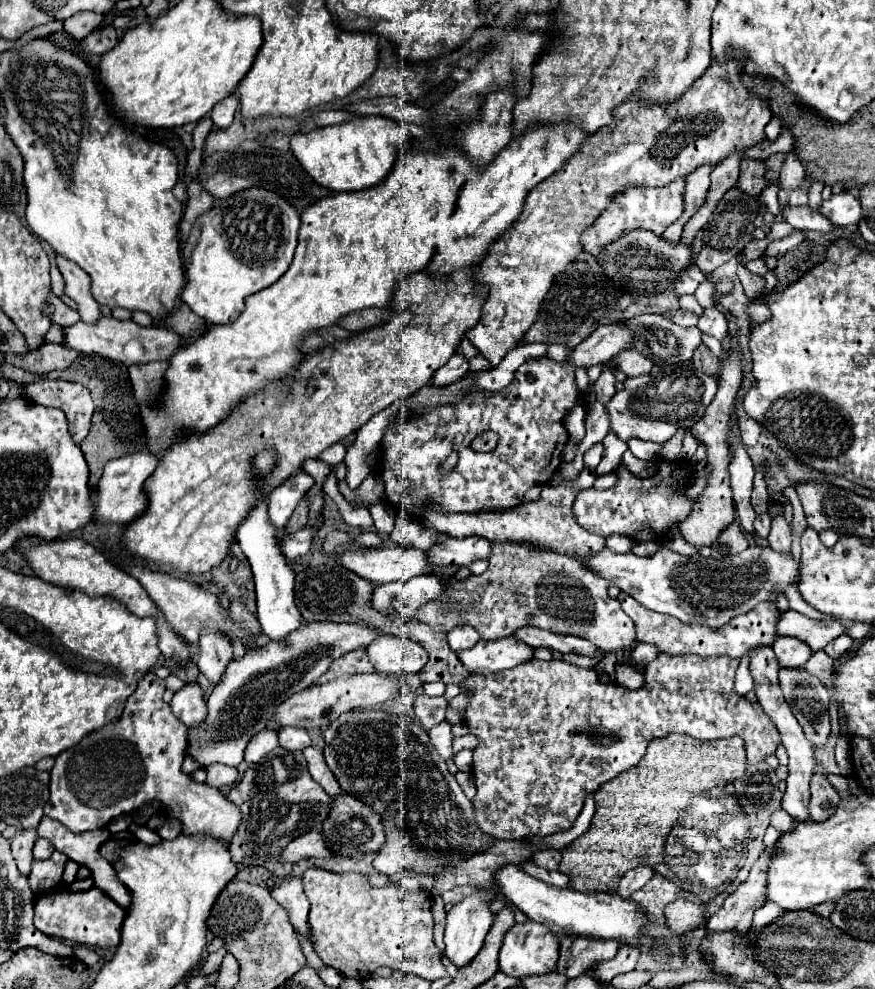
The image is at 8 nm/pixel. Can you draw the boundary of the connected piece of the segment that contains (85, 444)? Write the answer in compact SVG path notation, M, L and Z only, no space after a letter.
M81 354L73 360L73 364L67 370L51 372L47 374L47 378L79 382L91 390L95 412L93 412L91 430L87 438L81 442L81 450L91 470L91 478L89 478L91 488L95 488L95 484L99 482L99 476L103 474L103 466L107 464L107 460L145 450L143 448L143 420L139 420L139 406L133 398L133 388L131 388L125 364L107 360L99 354Z

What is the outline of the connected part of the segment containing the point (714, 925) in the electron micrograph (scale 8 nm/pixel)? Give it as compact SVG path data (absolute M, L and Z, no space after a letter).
M767 846L763 854L755 860L749 878L727 896L721 910L713 914L707 922L707 932L729 932L735 930L745 934L751 930L753 912L767 902L767 856L775 852L773 846Z

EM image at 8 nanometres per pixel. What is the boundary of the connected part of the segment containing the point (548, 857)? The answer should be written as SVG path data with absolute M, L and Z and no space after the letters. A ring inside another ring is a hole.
M543 848L543 850L535 850L533 862L545 870L557 870L559 862L561 862L561 852L553 850L553 848Z

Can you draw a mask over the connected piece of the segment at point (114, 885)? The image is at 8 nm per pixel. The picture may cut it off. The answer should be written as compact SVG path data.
M43 816L43 820L41 820L37 832L39 832L39 836L47 838L47 840L55 846L55 850L63 852L69 860L75 860L77 864L87 866L87 868L91 870L91 874L93 874L95 884L103 884L103 892L107 892L115 902L119 902L119 906L123 906L123 908L129 906L129 894L127 894L127 890L115 880L115 872L111 870L111 864L99 854L99 844L109 840L110 832L107 832L107 830L95 830L95 832L81 832L81 834L75 834L75 832L69 832L63 824L59 824L59 822L55 822L55 820L47 818L47 816Z

